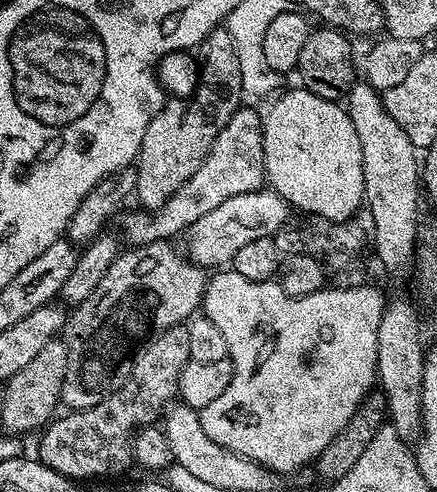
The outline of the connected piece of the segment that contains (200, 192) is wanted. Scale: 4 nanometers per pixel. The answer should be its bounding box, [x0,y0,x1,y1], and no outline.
[122,106,264,246]

